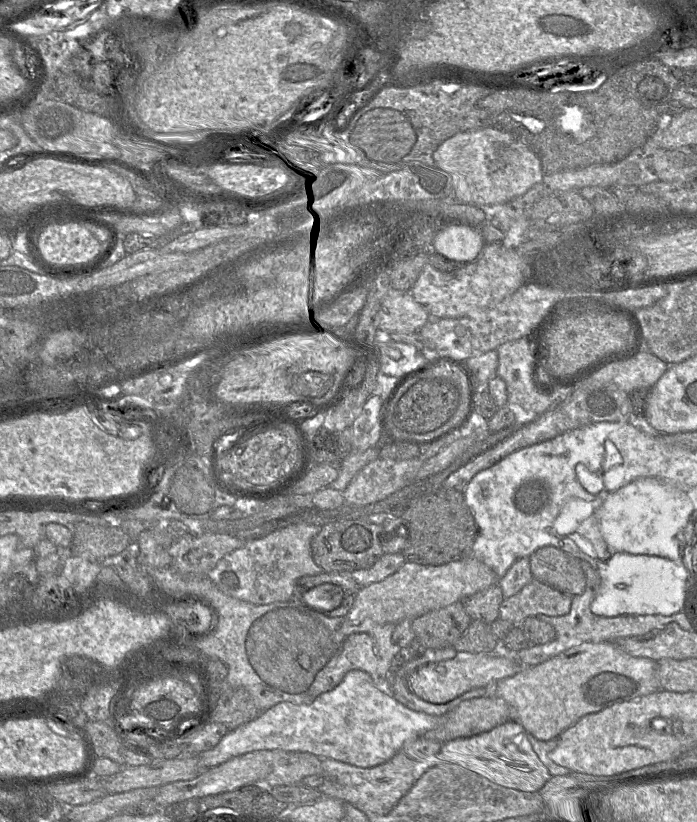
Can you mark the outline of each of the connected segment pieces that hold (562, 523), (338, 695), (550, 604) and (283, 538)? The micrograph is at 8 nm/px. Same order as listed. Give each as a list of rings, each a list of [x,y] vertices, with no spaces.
[[[581,498],[569,499],[553,522],[556,534],[568,535],[573,533],[584,519],[595,513],[602,502],[603,499],[593,501],[586,501]]]
[[[351,671],[330,690],[304,704],[278,703],[255,719],[228,730],[212,749],[197,756],[199,769],[210,769],[234,757],[260,750],[307,752],[362,768],[390,760],[403,745],[439,724],[440,717],[412,711],[373,683],[361,671]]]
[[[532,580],[520,592],[504,599],[499,608],[499,619],[513,625],[527,617],[562,616],[569,612],[572,596]]]
[[[293,524],[246,542],[220,559],[207,577],[225,594],[255,605],[288,601],[296,581],[322,573],[311,554],[311,541],[322,526]]]

